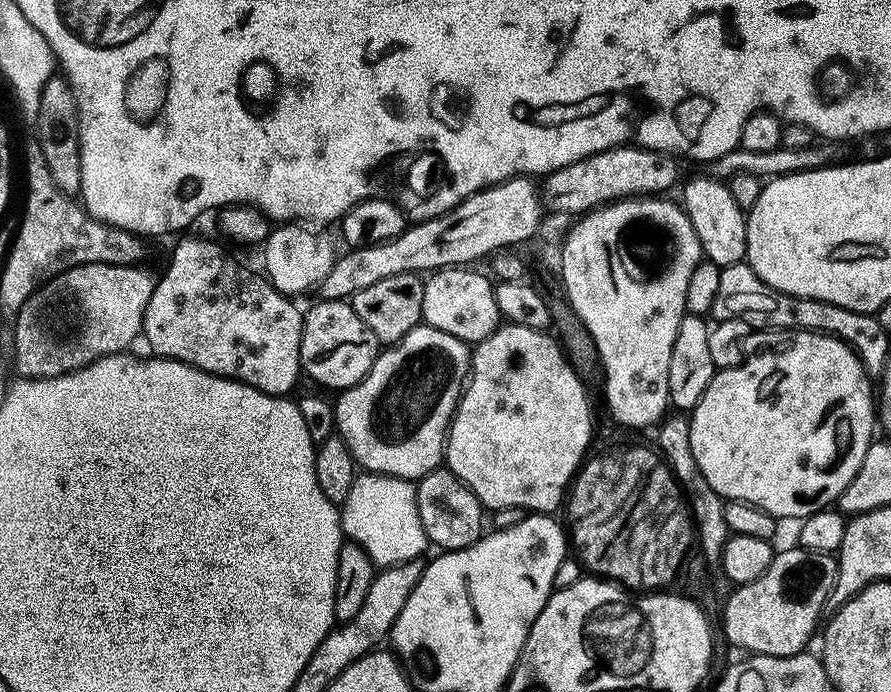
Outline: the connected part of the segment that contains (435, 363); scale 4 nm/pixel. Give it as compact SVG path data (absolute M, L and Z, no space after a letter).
M439 326L428 327L415 328L406 334L400 344L385 347L364 379L362 390L351 393L350 443L357 465L365 473L418 482L445 463L448 431L452 428L452 420L468 386L468 378L472 375L473 349L465 340L454 338L454 334L446 334Z

